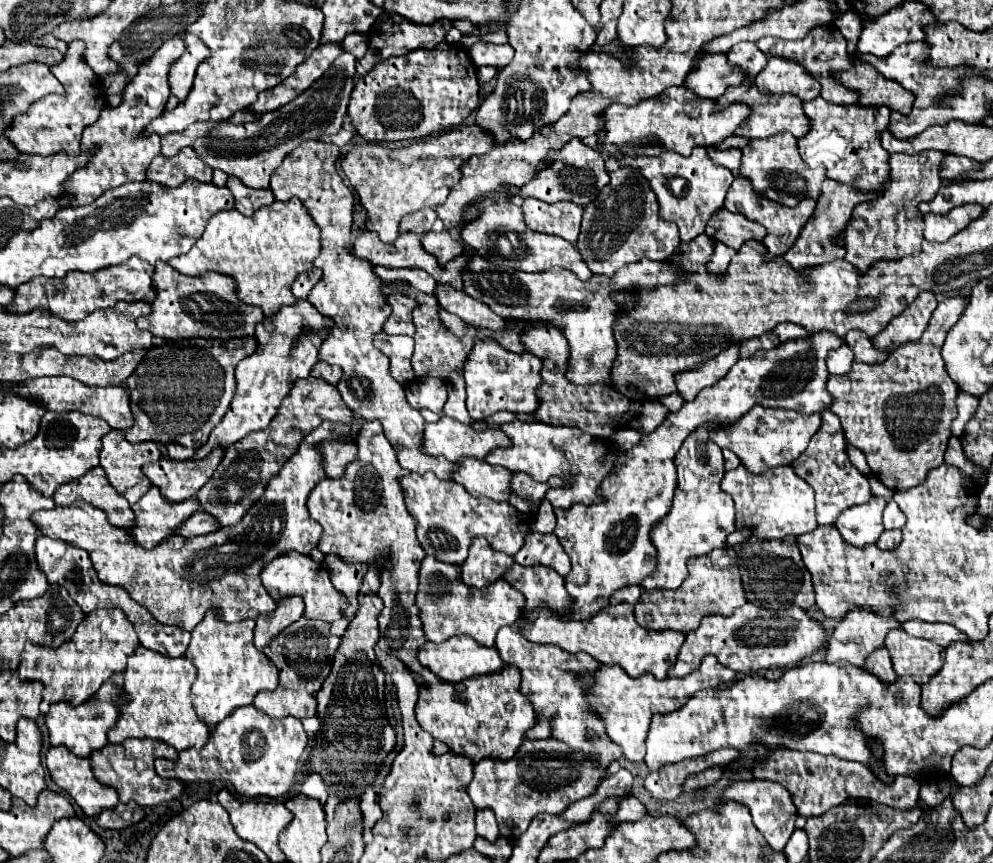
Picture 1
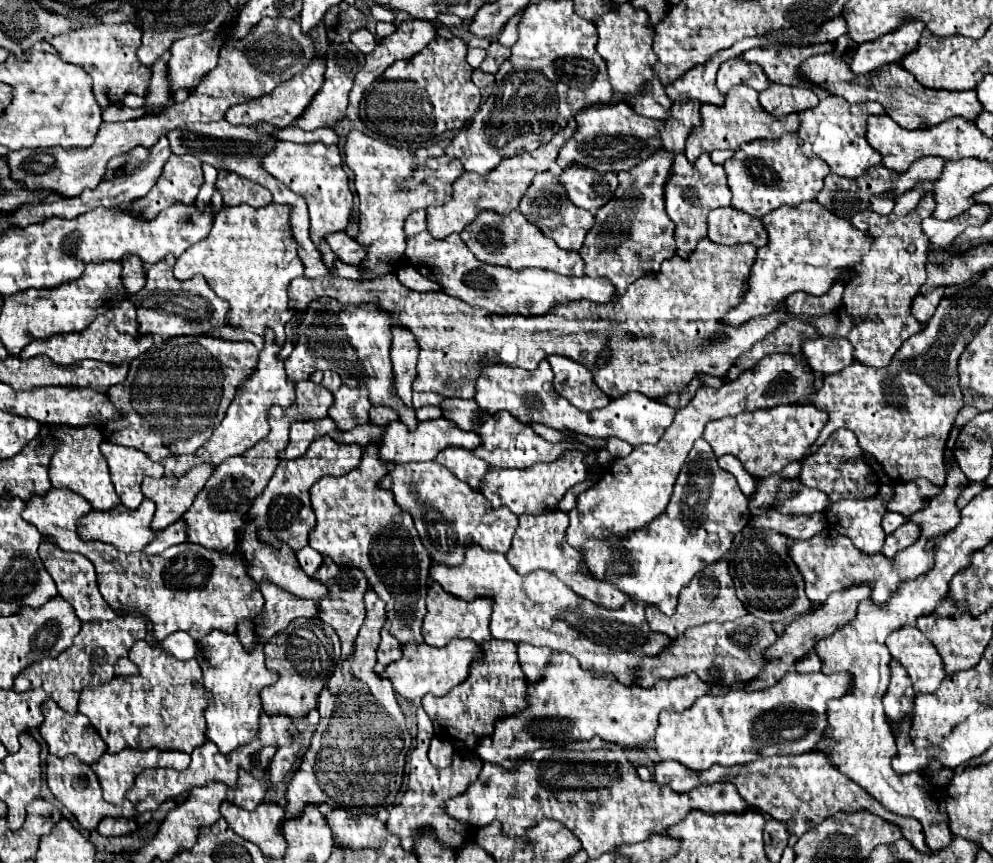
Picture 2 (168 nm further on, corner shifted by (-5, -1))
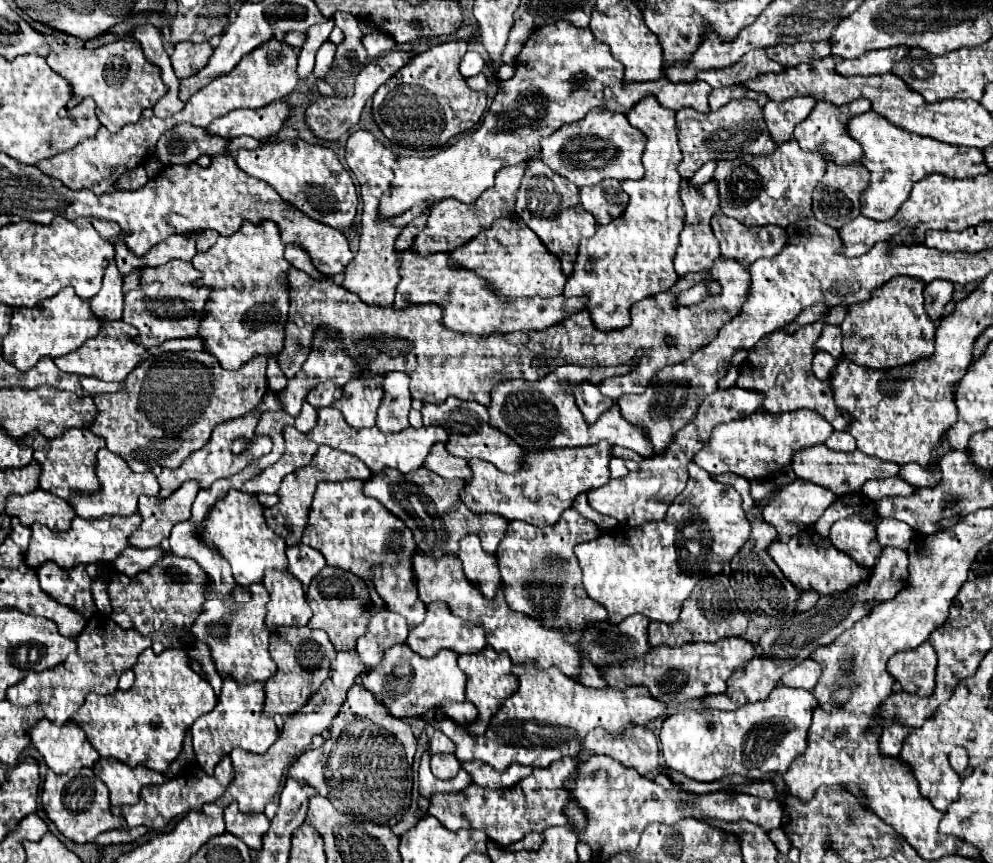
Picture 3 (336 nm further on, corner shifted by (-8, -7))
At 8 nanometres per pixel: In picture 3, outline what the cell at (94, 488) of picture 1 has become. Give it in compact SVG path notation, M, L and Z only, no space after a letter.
M71 428L61 438L45 438L41 432L31 432L25 436L25 444L33 448L33 458L41 464L41 490L55 492L57 496L69 500L73 494L95 494L99 492L99 478L95 476L95 454L105 448L105 440L97 434L91 434L87 428Z

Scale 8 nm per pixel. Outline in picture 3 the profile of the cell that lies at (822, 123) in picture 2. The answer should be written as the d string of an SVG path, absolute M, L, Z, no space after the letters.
M859 98L845 106L835 106L831 102L817 102L811 116L807 116L807 120L803 120L799 128L795 128L795 140L803 150L817 150L817 148L829 150L829 156L831 160L835 160L835 164L859 164L863 160L863 148L859 146L857 140L847 136L847 124L851 118L865 114L869 110L871 110L871 102L865 98Z

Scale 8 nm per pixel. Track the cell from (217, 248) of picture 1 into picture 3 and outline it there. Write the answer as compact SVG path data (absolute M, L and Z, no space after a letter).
M265 220L259 224L243 222L239 232L231 236L219 236L215 246L207 252L197 252L191 264L203 274L201 282L211 288L207 316L201 320L199 336L205 340L207 350L219 360L223 368L237 370L247 360L263 354L277 356L283 350L285 322L289 316L289 292L287 292L287 272L291 264L287 264L283 256L285 244L279 238L279 226L273 220Z

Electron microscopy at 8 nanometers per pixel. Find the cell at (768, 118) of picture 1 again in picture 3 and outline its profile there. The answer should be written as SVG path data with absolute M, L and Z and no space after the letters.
M731 100L717 112L701 114L693 108L683 108L677 112L679 126L679 148L683 152L683 162L679 164L681 178L691 178L707 160L731 160L741 154L767 154L777 148L771 140L767 126L763 122L761 108L755 100Z

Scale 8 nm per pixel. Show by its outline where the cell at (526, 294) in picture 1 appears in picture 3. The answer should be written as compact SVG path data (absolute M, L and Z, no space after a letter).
M413 248L403 252L399 266L401 282L397 284L395 302L397 308L411 304L439 304L443 308L443 324L455 332L469 334L493 334L493 332L531 332L547 330L551 324L569 316L569 300L563 296L557 298L519 298L519 300L499 300L475 272L455 268L451 264L451 252L435 252L435 256L419 256Z

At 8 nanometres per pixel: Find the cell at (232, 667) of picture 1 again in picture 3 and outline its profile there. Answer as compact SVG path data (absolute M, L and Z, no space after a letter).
M233 676L223 678L223 688L221 688L217 706L207 716L201 716L199 720L195 720L195 724L191 726L195 758L207 774L213 774L215 764L237 746L247 752L263 754L277 740L275 722L267 722L261 716L263 700L265 700L265 686L261 682L239 684Z

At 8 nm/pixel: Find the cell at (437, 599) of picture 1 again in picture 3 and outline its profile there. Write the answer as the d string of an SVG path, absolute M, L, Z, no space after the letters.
M431 602L427 606L425 622L421 622L413 630L409 630L409 638L407 638L407 646L411 650L415 650L417 654L421 654L423 658L431 658L443 648L455 650L457 654L475 654L475 652L481 652L485 648L485 644L487 642L485 642L483 626L481 624L475 626L475 624L467 624L467 622L459 620L459 616L455 616L443 602Z

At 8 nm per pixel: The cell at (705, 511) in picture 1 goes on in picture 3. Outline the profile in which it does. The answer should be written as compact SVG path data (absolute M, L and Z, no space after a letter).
M691 460L687 488L675 498L663 520L629 528L621 534L621 540L619 540L619 532L599 534L595 540L577 544L575 556L583 568L585 590L593 600L597 600L607 608L609 612L607 620L619 624L627 616L639 612L651 620L673 624L679 618L681 606L689 598L695 580L707 574L723 572L723 568L731 562L737 550L747 542L749 530L751 526L745 510L741 508L741 496L733 488L727 488L725 484L713 480L709 472L703 472L703 468L699 468L695 460Z

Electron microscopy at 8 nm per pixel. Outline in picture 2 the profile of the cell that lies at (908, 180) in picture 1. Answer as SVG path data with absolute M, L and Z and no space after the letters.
M922 198L922 202L902 218L900 222L886 224L886 228L874 238L874 244L870 252L862 258L860 266L856 266L856 274L852 274L852 282L848 282L842 298L844 310L854 318L854 328L846 336L846 340L854 346L854 358L862 364L884 368L896 354L896 350L902 346L904 340L908 340L912 334L918 334L922 330L922 324L912 316L910 306L912 298L920 292L920 286L926 282L926 258L928 258L928 238L924 238L924 232L920 228L920 222L932 214L932 198Z

